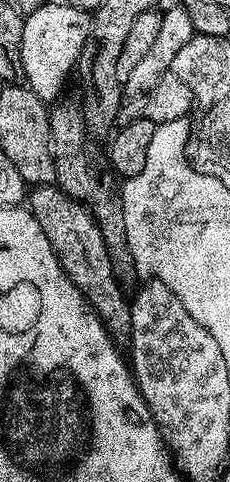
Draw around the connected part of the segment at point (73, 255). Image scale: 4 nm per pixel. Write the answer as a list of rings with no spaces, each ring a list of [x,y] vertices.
[[[42,184],[27,193],[26,207],[38,226],[42,226],[42,234],[50,238],[64,273],[71,278],[74,286],[78,286],[113,340],[127,341],[132,335],[132,306],[126,298],[124,301],[124,292],[119,288],[121,285],[116,273],[112,271],[106,242],[102,242],[102,230],[98,230],[98,222],[94,222],[88,206],[70,198],[55,184]]]

